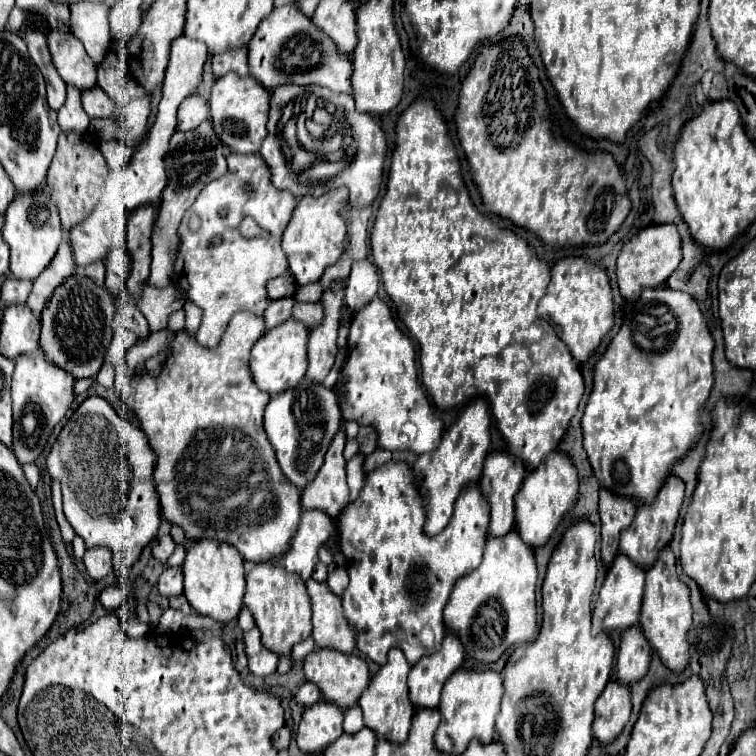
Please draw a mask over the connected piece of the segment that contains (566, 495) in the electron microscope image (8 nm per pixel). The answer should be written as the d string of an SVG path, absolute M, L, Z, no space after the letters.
M553 450L541 462L541 468L529 470L519 494L515 496L515 530L519 532L523 542L527 542L531 548L543 546L557 528L563 514L575 504L577 488L579 488L577 468L573 466L571 458L565 452Z

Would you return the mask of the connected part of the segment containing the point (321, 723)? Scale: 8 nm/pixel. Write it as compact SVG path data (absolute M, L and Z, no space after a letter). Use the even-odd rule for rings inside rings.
M319 700L315 706L307 706L307 710L301 716L297 728L297 744L303 752L321 752L325 750L325 746L331 744L331 740L335 740L337 736L341 736L341 708L333 702L327 700Z

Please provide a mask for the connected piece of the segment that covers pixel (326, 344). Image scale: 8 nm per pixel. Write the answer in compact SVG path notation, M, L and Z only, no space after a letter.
M329 290L321 298L325 306L325 320L311 330L309 334L309 364L305 380L323 382L329 374L335 352L337 352L337 328L339 328L339 310L343 306L343 292Z

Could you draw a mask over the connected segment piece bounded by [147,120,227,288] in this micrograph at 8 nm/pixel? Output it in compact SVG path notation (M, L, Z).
M203 122L197 130L193 132L175 132L169 142L169 150L165 154L165 170L167 170L167 188L163 190L161 196L161 218L157 224L157 234L153 236L153 264L151 264L151 274L149 274L149 286L153 288L165 288L171 284L171 268L173 268L173 252L175 250L175 230L179 226L179 220L187 206L195 202L197 194L203 190L207 182L213 182L221 178L227 172L227 162L225 162L225 152L219 136L213 132L211 122Z

